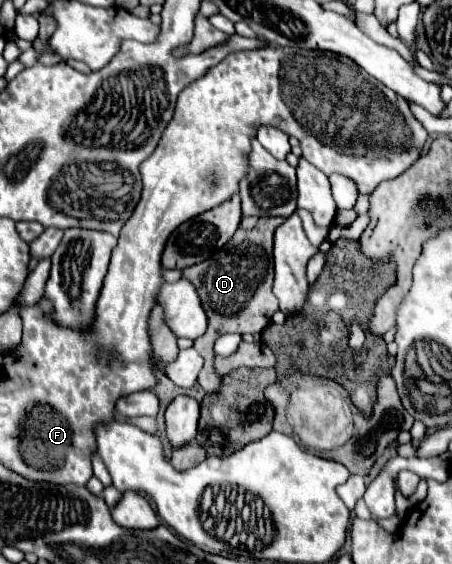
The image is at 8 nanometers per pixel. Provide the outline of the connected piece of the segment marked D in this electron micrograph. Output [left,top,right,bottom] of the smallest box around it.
[183,218,285,358]

